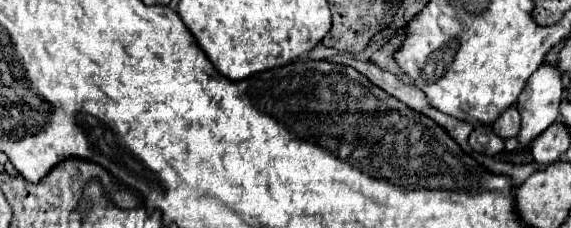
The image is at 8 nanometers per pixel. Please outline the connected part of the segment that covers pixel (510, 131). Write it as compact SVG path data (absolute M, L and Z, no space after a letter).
M513 106L513 108L507 108L507 110L495 120L493 132L497 132L497 136L501 136L503 140L515 138L517 132L519 132L519 124L521 124L519 110L517 110L517 106Z

